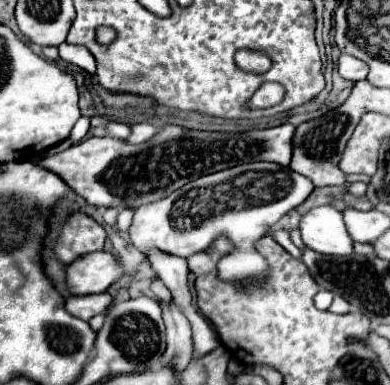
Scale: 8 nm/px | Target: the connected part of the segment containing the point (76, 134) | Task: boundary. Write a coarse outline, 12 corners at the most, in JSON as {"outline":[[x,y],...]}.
{"outline":[[82,116],[72,128],[70,140],[80,142],[88,134],[90,118]]}

